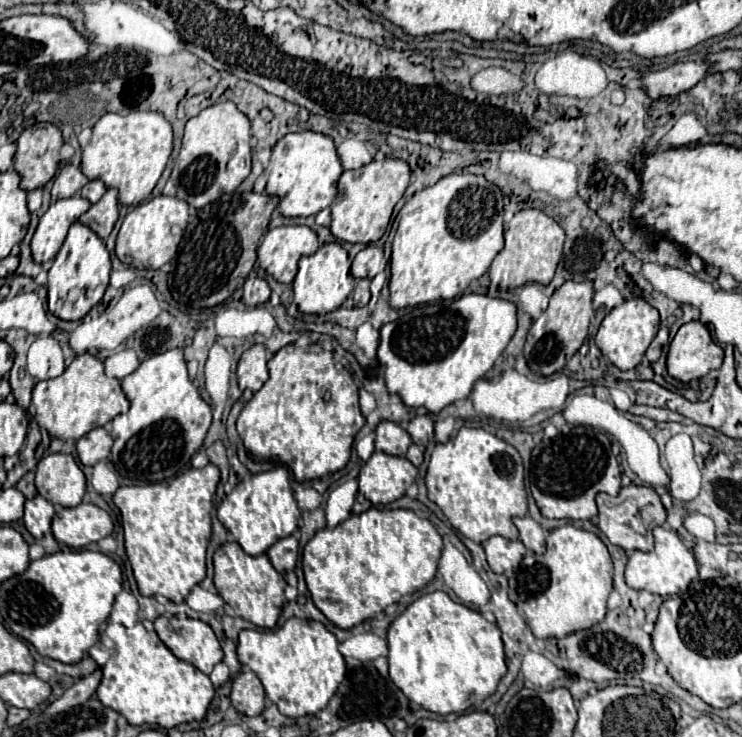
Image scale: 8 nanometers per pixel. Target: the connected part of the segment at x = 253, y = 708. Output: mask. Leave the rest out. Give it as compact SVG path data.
M242 670L238 678L234 678L230 700L232 706L244 716L262 714L266 702L264 702L264 686L258 680L258 676L250 670Z

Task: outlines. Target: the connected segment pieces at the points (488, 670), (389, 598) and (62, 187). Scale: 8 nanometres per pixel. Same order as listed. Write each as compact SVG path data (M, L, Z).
M430 592L430 594L424 594L420 596L414 604L410 604L390 626L388 630L388 664L390 664L390 678L392 682L404 692L404 696L412 702L416 702L418 706L426 708L428 712L434 712L434 714L440 714L440 716L448 716L448 714L462 714L466 712L468 708L474 706L474 702L482 702L486 700L488 696L492 696L496 692L496 686L500 682L500 678L506 674L506 662L504 662L504 644L502 644L502 638L500 638L500 630L496 624L490 624L480 612L476 610L470 610L468 606L464 604L458 604L458 602L452 602L448 598L446 592Z
M370 508L362 514L352 514L336 528L318 530L302 552L304 580L316 608L338 628L348 630L374 618L386 606L396 604L404 594L412 594L426 586L434 574L442 554L442 538L430 520L418 518L412 510L376 510Z
M68 164L60 170L60 174L54 180L52 186L52 200L60 200L60 198L70 198L74 196L82 186L88 184L88 178L82 174L80 168Z

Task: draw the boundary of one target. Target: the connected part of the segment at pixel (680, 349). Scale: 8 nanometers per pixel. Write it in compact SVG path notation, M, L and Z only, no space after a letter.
M700 322L680 326L668 350L668 374L680 382L690 382L706 376L710 370L720 368L724 350L712 340L708 328Z

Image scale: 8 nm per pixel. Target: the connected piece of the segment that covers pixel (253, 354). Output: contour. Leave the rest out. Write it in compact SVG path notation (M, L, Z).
M254 344L248 348L240 362L238 362L238 384L240 390L250 388L252 392L258 392L262 384L268 380L268 368L266 368L266 348L262 344Z

